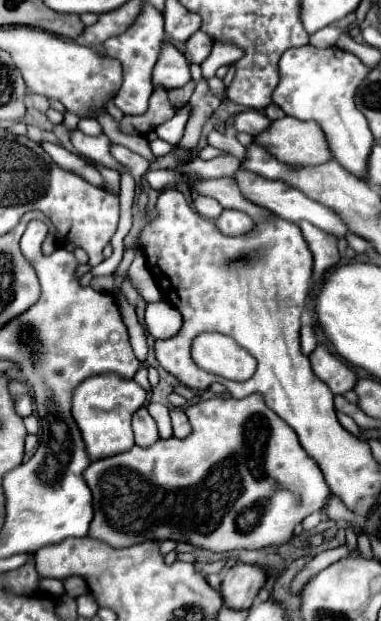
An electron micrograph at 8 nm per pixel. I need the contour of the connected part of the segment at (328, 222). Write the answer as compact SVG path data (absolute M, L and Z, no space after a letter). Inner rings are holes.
M239 168L239 170L233 174L233 178L235 178L239 190L243 192L243 196L245 196L247 200L251 200L253 204L257 204L257 206L261 206L261 208L265 208L265 210L271 210L273 214L277 214L277 216L281 216L281 218L285 218L285 220L289 220L289 222L297 222L297 224L299 224L301 220L307 220L307 222L315 224L317 228L321 228L321 230L325 230L325 232L329 232L329 234L333 234L333 236L345 236L345 234L347 234L345 224L339 220L339 216L337 216L335 212L327 210L323 204L319 204L319 202L307 198L301 190L297 190L297 188L293 188L293 186L287 186L287 184L281 182L281 180L261 178L259 174L255 174L255 172L251 172L251 170L243 170L243 168Z

